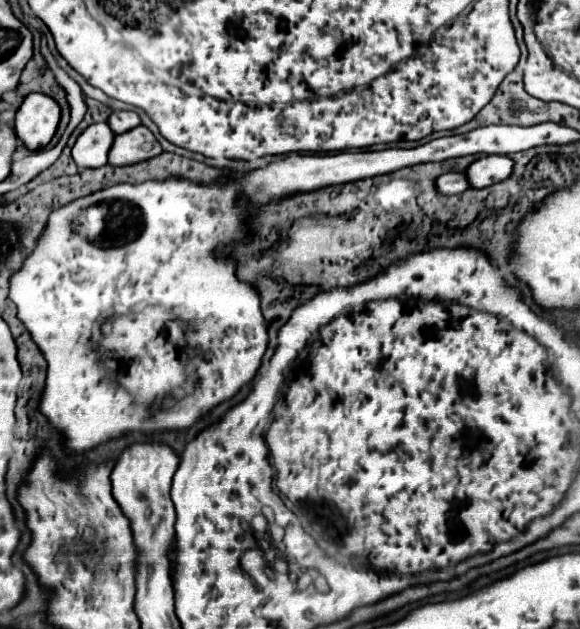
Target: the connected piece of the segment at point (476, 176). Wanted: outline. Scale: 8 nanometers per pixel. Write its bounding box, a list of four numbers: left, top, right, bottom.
[466,156,514,188]

